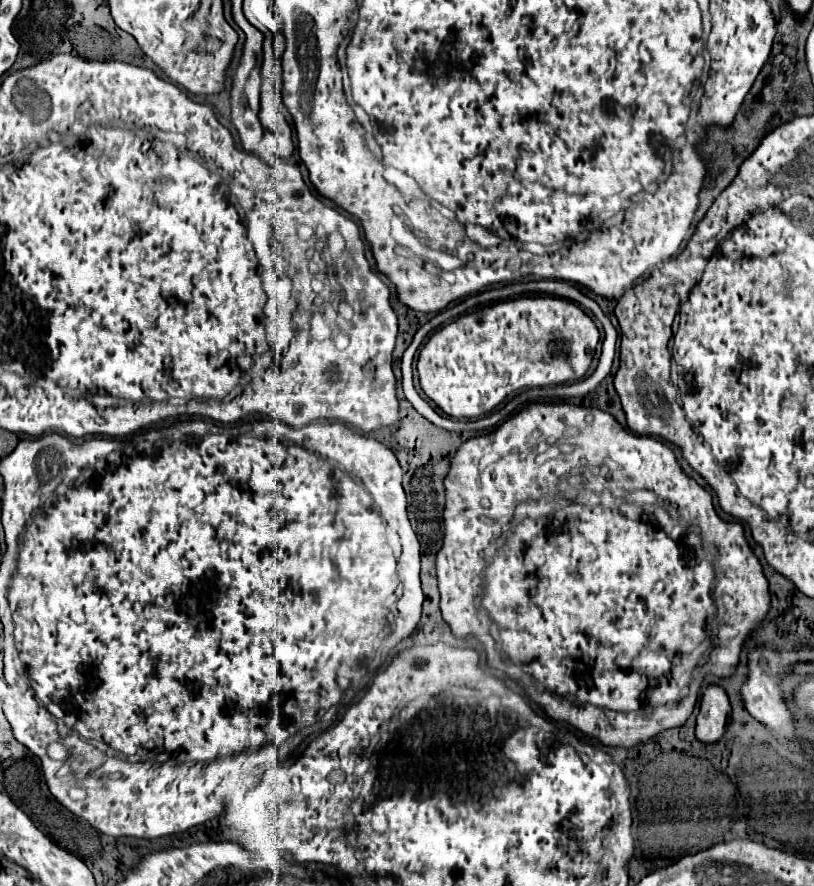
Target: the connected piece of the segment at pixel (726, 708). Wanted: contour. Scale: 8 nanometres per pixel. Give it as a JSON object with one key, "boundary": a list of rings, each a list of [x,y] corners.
{"boundary":[[[707,686],[701,700],[701,710],[697,716],[697,730],[695,736],[703,744],[717,742],[727,726],[731,714],[731,704],[721,686]]]}

